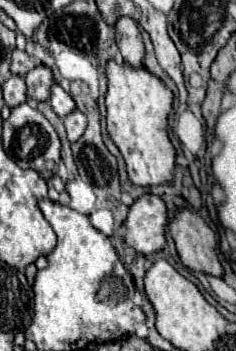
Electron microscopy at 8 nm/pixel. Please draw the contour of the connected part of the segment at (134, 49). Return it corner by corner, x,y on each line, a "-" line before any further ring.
121,17
115,27
117,27
117,45
123,59
131,67
141,67
143,57
145,57
145,45
143,45
137,23
129,17

